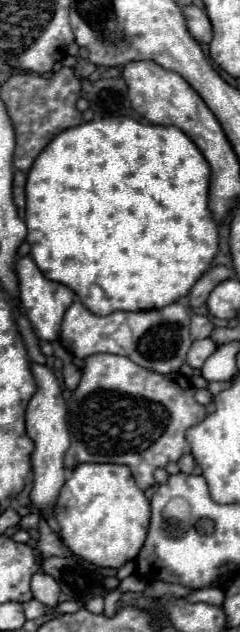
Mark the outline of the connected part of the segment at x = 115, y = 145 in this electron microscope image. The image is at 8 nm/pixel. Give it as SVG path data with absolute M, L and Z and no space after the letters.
M129 116L67 128L37 156L25 184L31 258L47 280L71 288L93 314L163 308L187 296L217 254L217 224L207 208L207 190L209 164L179 128L141 124Z

